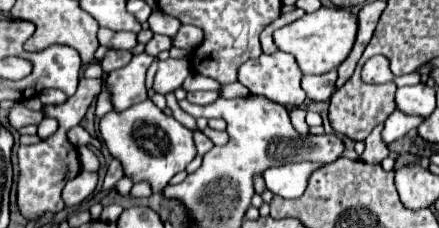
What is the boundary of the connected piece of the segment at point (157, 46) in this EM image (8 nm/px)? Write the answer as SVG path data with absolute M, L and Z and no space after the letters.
M155 34L152 37L152 41L146 44L146 53L150 55L158 55L160 51L172 49L172 37L166 35Z

